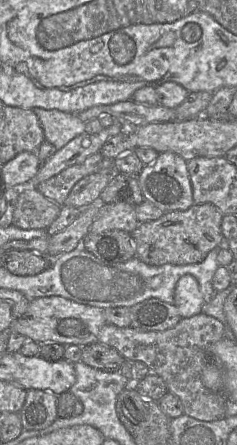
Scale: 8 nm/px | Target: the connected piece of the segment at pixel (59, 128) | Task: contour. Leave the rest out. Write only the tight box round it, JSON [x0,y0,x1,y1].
[32,107,85,150]

